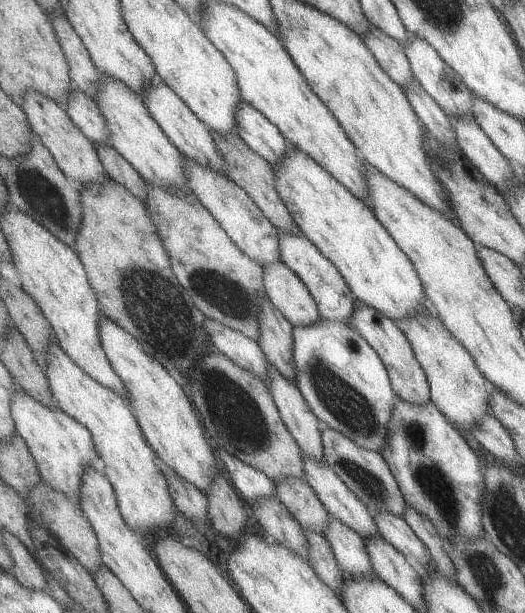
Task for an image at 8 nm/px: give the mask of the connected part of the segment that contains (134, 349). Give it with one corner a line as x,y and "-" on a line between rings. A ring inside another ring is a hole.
101,315
98,330
107,361
111,369
114,369
121,378
128,404
133,410
142,436
156,453
159,462
186,482
192,483
197,489
205,491
220,472
212,453
213,444
202,434
197,414
191,407
190,399
187,398
188,391
179,386
156,359
151,359
151,356
147,355
135,336
127,333
112,319

